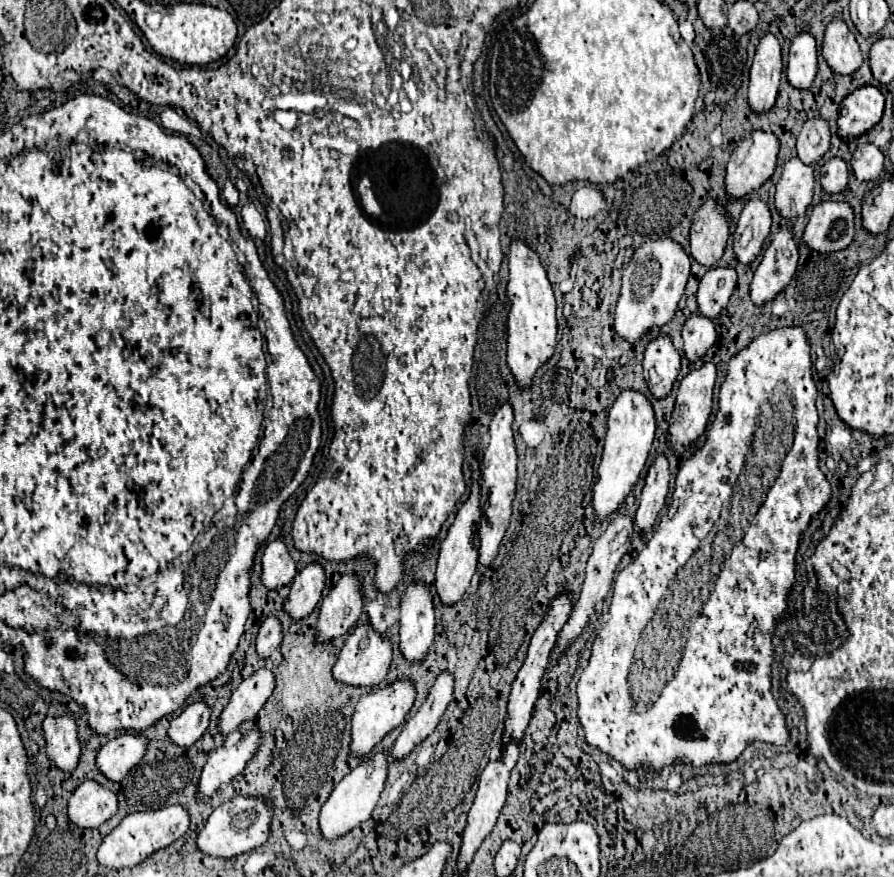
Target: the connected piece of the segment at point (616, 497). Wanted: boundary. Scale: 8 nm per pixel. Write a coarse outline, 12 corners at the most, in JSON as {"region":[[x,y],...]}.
{"region":[[624,390],[608,412],[594,522],[634,490],[654,440],[654,410]]}

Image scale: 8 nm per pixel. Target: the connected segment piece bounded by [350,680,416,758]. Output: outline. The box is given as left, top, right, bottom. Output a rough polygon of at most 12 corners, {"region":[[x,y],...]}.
{"region":[[394,682],[360,698],[350,756],[368,756],[410,712],[416,690]]}

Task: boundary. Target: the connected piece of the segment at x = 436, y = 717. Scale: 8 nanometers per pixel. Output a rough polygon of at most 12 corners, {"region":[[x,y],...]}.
{"region":[[436,678],[424,706],[408,718],[390,750],[404,760],[436,730],[454,680]]}

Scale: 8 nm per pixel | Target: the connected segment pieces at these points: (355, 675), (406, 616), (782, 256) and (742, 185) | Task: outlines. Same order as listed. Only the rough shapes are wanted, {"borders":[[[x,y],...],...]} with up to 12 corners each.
{"borders":[[[370,624],[358,626],[332,668],[346,686],[378,686],[392,646]],[[410,584],[400,606],[400,652],[418,664],[434,642],[426,584]],[[782,228],[750,282],[758,306],[792,280],[798,246]],[[742,140],[726,164],[726,194],[740,200],[770,180],[780,142]]]}

